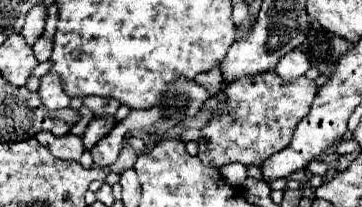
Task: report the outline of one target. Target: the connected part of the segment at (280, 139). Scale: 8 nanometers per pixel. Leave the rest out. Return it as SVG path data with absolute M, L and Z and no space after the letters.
M275 71L235 79L227 83L225 89L227 109L215 115L201 129L203 137L199 141L199 159L209 167L223 167L233 161L243 165L261 165L267 157L289 145L293 129L309 113L317 93L315 81L309 81L307 77L283 81Z

